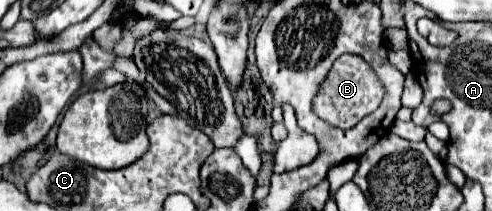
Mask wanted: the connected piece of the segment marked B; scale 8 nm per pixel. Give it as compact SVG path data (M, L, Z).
M343 54L335 60L335 64L329 70L329 78L325 78L319 86L319 94L313 98L313 112L337 128L353 128L363 116L371 114L383 98L383 86L377 82L377 76L373 74L371 66L361 56Z

